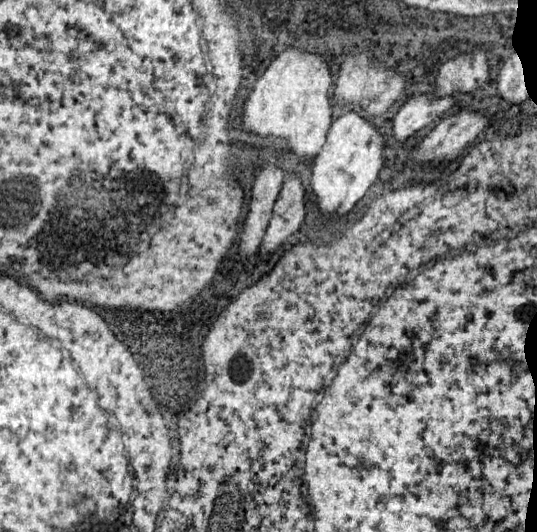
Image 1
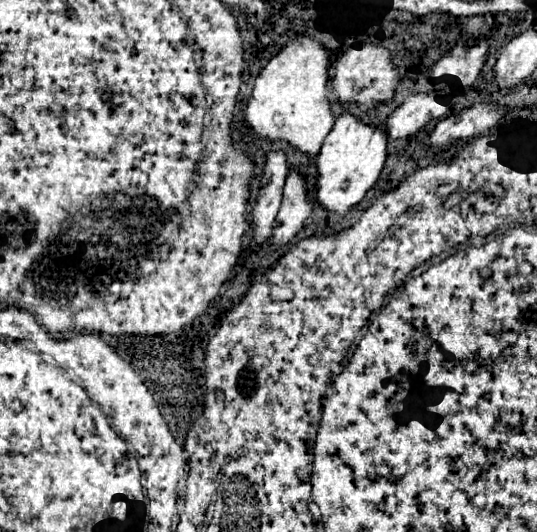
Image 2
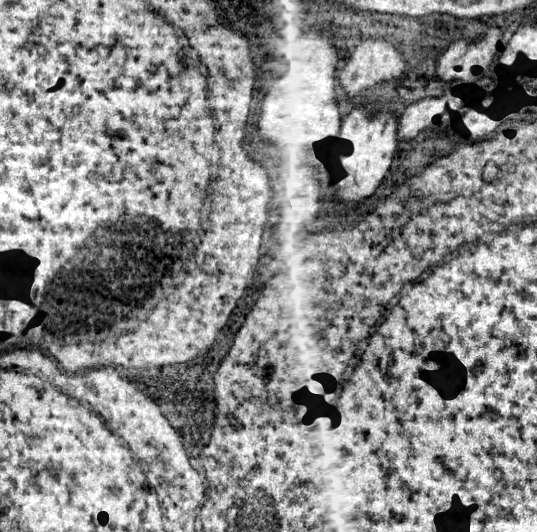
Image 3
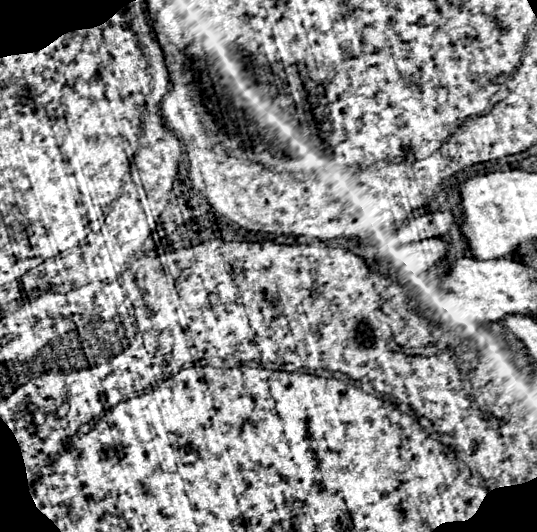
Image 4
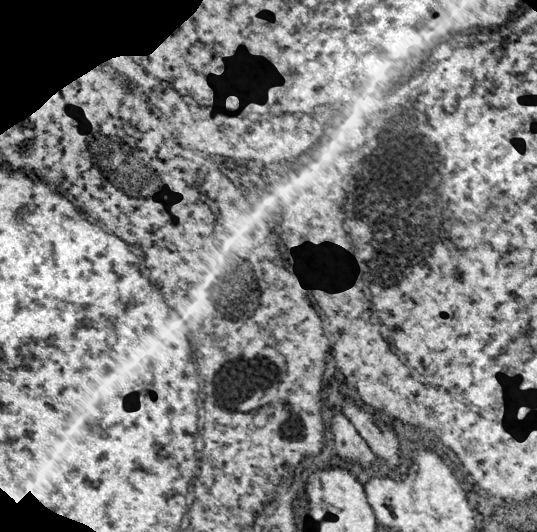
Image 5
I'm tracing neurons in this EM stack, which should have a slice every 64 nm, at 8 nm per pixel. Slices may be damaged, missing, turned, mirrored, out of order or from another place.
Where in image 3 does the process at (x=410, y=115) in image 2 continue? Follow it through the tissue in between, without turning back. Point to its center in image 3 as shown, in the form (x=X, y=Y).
(x=426, y=114)

